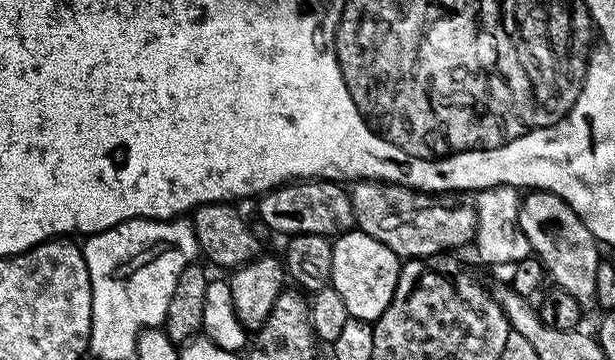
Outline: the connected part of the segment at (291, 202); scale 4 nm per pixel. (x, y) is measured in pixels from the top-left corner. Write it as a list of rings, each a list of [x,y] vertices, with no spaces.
[[[301,179],[288,181],[275,188],[274,191],[266,191],[258,200],[259,215],[263,223],[271,231],[276,231],[282,237],[290,237],[299,234],[319,234],[328,237],[338,237],[355,227],[355,214],[351,208],[351,197],[348,188],[342,182],[333,179]]]

